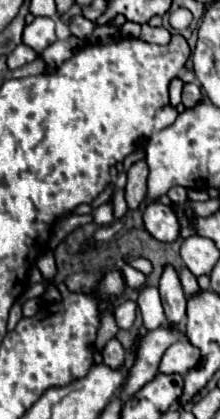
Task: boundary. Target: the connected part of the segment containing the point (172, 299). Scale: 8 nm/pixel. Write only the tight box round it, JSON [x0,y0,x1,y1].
[159,264,187,326]

